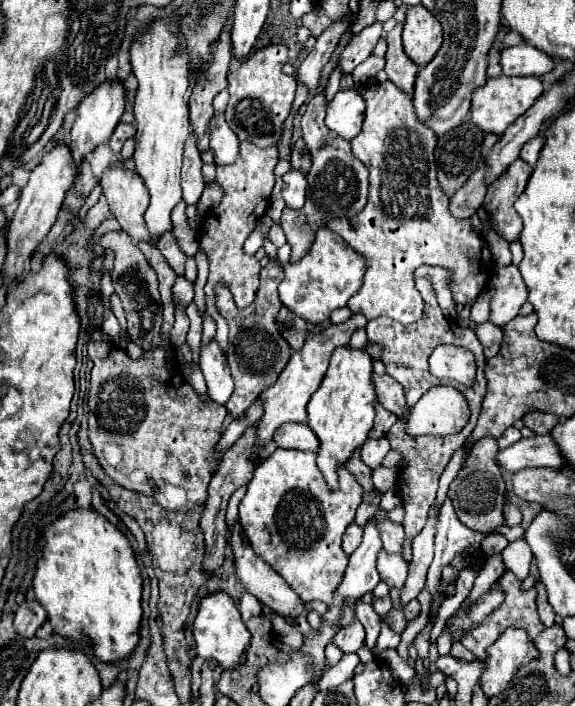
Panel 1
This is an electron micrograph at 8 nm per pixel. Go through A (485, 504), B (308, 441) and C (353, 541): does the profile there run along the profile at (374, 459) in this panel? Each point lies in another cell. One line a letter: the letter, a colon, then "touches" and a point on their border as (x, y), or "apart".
A: apart
B: apart
C: apart

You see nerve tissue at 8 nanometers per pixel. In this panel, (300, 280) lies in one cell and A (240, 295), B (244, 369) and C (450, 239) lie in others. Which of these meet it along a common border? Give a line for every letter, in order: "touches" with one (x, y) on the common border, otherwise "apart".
A: apart
B: touches (279, 284)
C: touches (355, 251)

